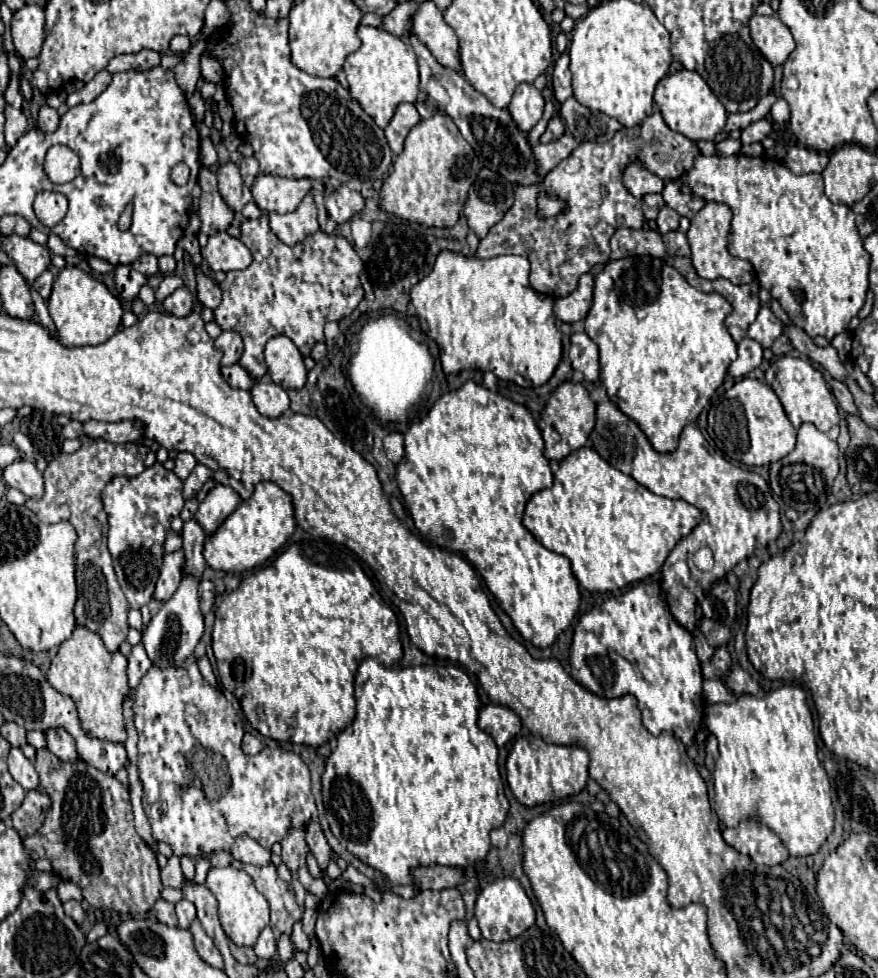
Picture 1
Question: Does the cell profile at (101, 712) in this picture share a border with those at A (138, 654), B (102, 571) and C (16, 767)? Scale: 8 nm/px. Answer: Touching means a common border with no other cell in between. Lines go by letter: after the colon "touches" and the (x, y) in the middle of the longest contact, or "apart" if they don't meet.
A: touches (127, 677)
B: touches (99, 636)
C: apart

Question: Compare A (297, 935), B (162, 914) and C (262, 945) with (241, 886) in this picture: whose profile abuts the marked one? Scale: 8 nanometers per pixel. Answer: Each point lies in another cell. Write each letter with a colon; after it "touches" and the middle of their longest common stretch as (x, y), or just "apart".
A: apart
B: apart
C: touches (259, 935)

